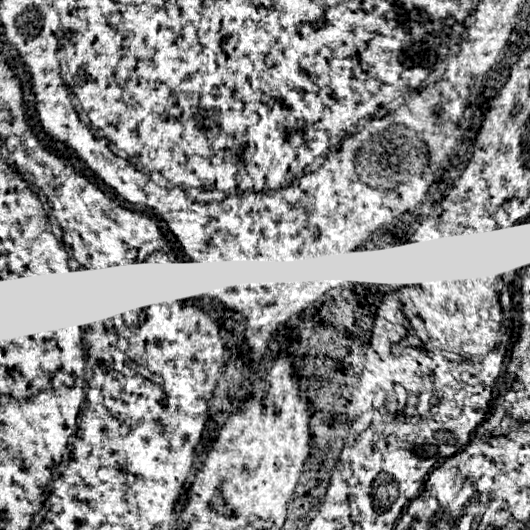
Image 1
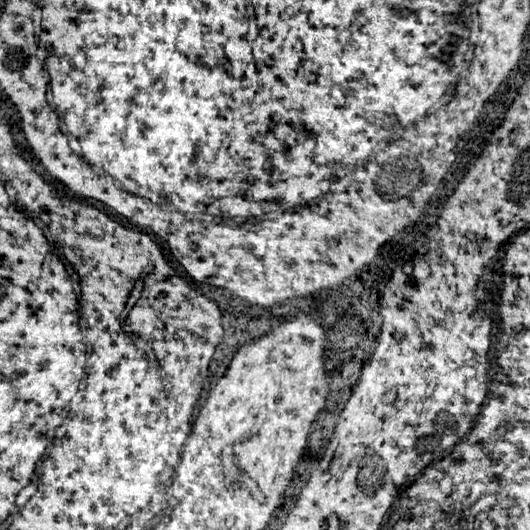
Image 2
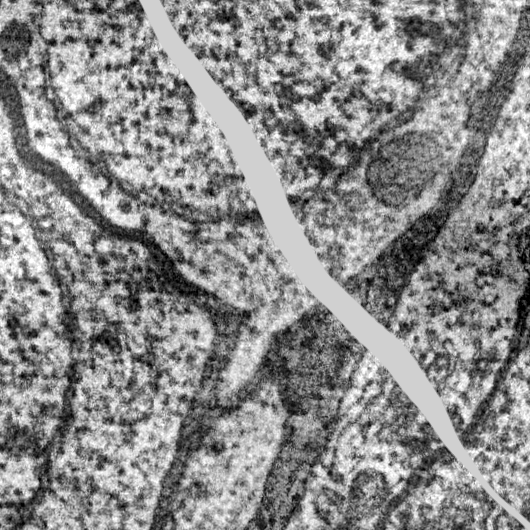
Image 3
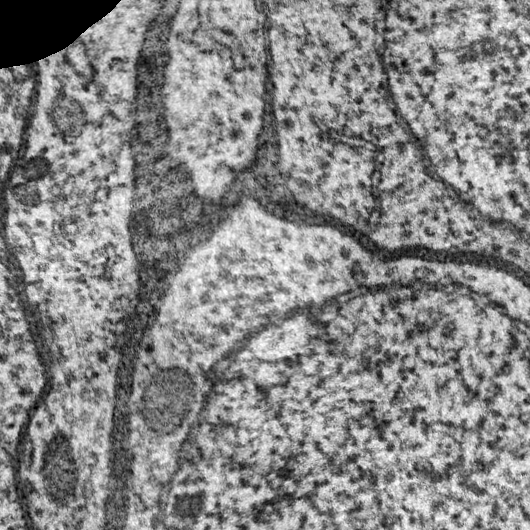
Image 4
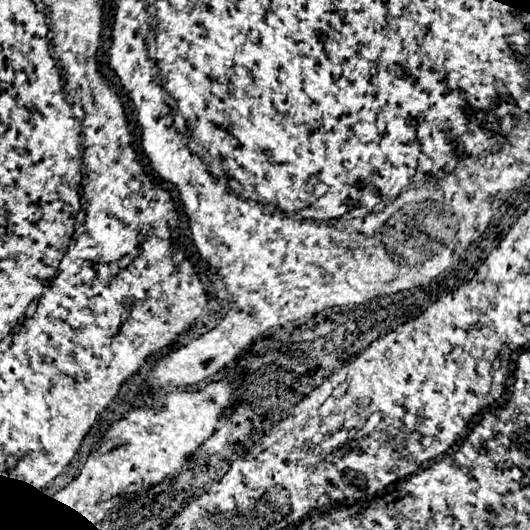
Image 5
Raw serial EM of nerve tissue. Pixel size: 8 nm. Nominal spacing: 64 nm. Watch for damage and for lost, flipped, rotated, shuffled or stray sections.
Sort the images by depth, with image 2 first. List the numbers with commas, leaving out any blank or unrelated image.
2, 4, 1, 3, 5

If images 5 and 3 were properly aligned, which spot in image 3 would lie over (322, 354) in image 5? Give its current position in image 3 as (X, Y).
(343, 340)

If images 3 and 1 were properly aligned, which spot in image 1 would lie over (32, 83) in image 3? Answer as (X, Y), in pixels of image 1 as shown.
(49, 55)

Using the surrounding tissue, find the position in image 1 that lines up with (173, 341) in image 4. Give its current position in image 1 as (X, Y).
(362, 204)

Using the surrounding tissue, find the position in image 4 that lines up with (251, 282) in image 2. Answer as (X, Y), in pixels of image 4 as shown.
(277, 236)

